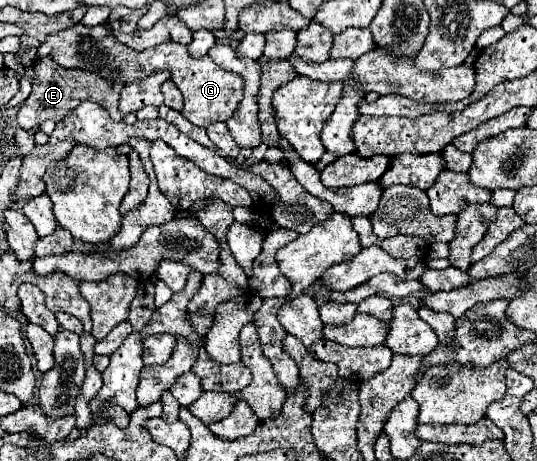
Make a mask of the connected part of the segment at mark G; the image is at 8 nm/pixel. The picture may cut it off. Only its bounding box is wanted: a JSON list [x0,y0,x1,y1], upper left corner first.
[38,24,242,128]

